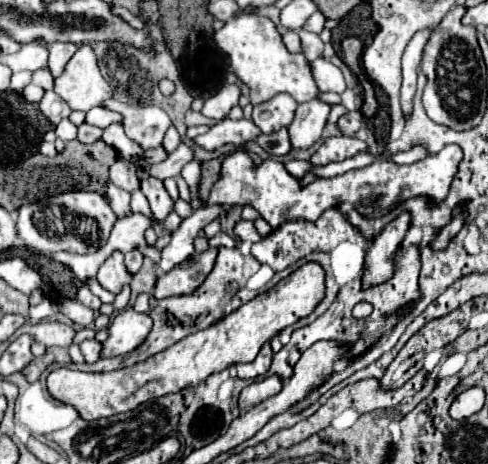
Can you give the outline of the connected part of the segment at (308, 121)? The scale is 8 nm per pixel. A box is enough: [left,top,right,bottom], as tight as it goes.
[288,98,330,148]

